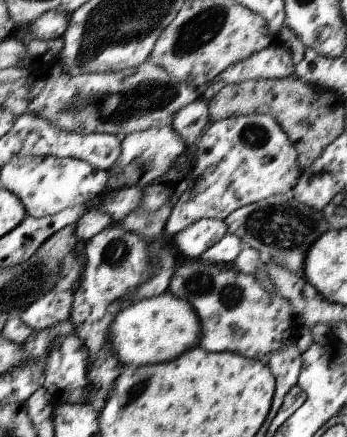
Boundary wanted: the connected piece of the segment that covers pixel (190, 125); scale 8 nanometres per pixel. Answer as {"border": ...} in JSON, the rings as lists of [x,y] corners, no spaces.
{"border":[[[199,98],[193,100],[189,105],[183,106],[172,117],[171,125],[189,148],[201,137],[203,127],[210,121],[208,102]]]}

